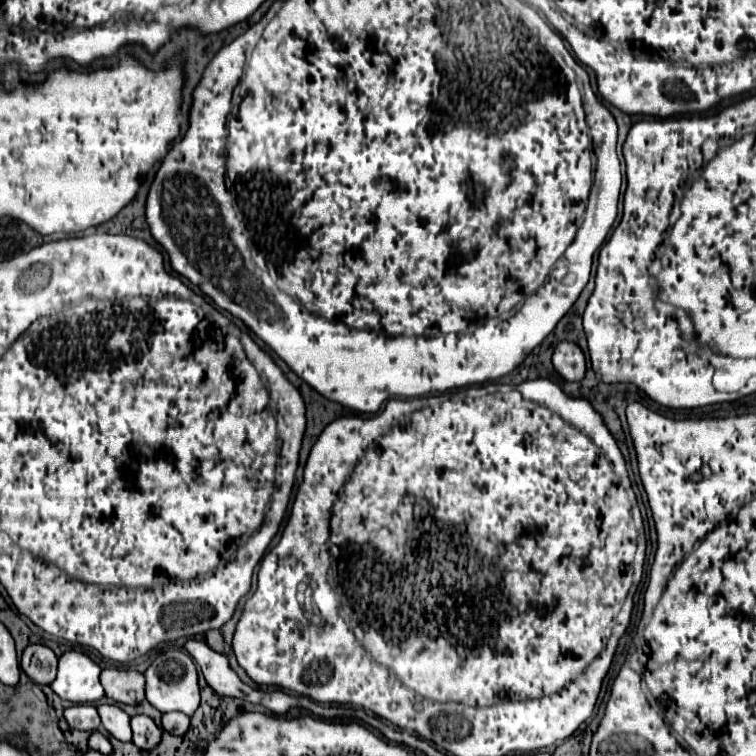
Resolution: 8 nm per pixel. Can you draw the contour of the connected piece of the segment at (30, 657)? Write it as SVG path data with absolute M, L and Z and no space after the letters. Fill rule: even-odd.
M29 645L21 659L23 671L39 685L51 685L57 675L57 655L45 645Z

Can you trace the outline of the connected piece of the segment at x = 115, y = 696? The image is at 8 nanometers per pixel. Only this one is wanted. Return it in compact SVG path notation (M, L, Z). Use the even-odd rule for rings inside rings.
M103 669L101 685L105 689L105 695L119 703L137 705L145 699L145 677L139 671Z

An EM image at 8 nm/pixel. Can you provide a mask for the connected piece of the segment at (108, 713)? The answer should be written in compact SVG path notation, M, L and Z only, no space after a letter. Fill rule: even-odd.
M99 705L97 711L101 717L101 725L105 727L105 731L109 735L113 735L115 739L121 739L121 741L131 741L129 715L123 709L119 709L115 705Z

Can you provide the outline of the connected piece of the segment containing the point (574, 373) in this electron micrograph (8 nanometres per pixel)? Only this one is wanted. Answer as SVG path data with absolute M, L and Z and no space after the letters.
M559 343L553 353L553 367L565 381L581 381L585 375L585 355L575 343Z

